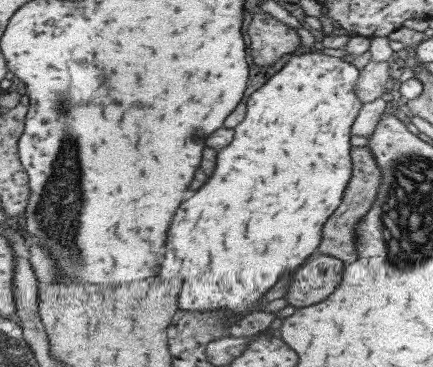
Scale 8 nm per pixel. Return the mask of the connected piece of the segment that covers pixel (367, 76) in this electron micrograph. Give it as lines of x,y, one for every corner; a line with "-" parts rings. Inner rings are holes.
369,61
360,71
355,83
355,95
360,103
384,97
390,79
386,62

